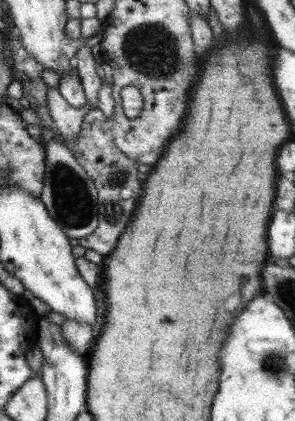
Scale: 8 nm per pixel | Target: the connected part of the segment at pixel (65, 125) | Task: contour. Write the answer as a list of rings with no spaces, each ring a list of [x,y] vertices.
[[[57,86],[47,87],[47,111],[51,115],[51,123],[59,132],[64,143],[73,141],[81,132],[83,116],[91,110],[90,103],[84,103],[79,109],[71,107],[59,94]]]

